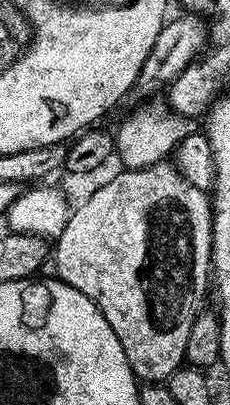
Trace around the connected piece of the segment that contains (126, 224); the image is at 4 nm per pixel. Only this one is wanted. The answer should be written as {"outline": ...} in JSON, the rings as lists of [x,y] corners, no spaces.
{"outline":[[[163,161],[146,168],[121,170],[121,175],[104,183],[80,208],[73,210],[66,221],[66,229],[54,240],[54,256],[58,261],[58,278],[66,285],[78,289],[110,321],[110,329],[114,329],[114,337],[122,341],[122,349],[126,353],[126,361],[135,373],[137,380],[144,383],[164,383],[185,362],[186,337],[190,337],[190,325],[194,325],[194,317],[205,302],[204,290],[210,287],[210,268],[212,266],[212,204],[209,196],[198,190],[171,162]]]}

